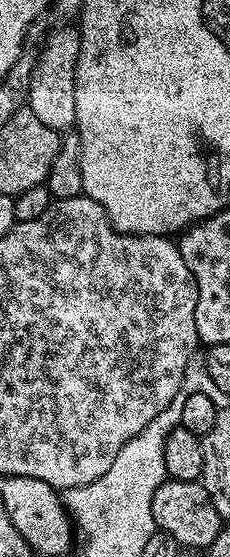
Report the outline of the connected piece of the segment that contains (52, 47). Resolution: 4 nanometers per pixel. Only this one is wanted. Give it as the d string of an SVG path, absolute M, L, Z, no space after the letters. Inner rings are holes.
M59 25L39 51L39 60L31 67L31 80L26 106L37 113L37 118L49 129L60 133L74 128L77 113L75 70L79 56L79 29L75 25ZM67 127L67 128L66 128Z

